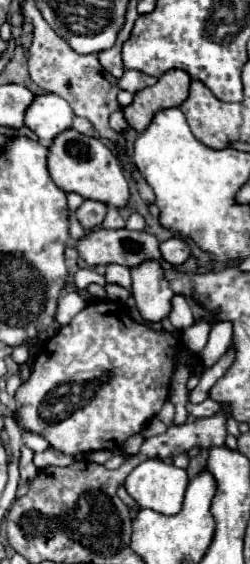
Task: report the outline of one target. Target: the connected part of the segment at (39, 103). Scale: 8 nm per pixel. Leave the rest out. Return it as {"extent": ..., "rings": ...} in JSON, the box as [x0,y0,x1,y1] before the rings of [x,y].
{"extent":[25,94,73,144],"rings":[[[57,94],[35,96],[33,104],[27,108],[25,126],[29,126],[43,144],[51,144],[57,134],[71,128],[73,110],[67,100]]]}

